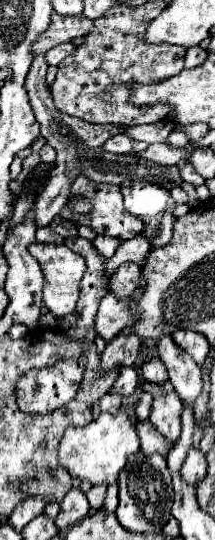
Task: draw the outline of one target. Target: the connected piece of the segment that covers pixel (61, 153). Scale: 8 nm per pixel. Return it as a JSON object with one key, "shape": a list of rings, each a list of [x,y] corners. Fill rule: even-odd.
{"shape":[[[36,55],[34,63],[30,67],[30,75],[26,77],[26,89],[28,89],[28,95],[30,95],[30,105],[34,109],[36,121],[40,123],[42,137],[46,139],[46,143],[50,147],[56,149],[56,165],[50,171],[50,181],[46,183],[46,187],[42,189],[42,193],[38,195],[36,205],[34,205],[36,227],[48,227],[52,223],[52,219],[64,207],[64,203],[68,199],[68,193],[70,193],[70,185],[72,185],[74,177],[78,177],[78,175],[86,175],[88,179],[92,179],[96,183],[114,183],[114,185],[120,185],[128,179],[148,179],[148,181],[156,179],[152,183],[158,183],[166,189],[178,187],[182,183],[178,167],[164,167],[164,165],[156,165],[156,163],[138,159],[134,155],[114,155],[114,153],[104,151],[102,145],[112,135],[118,135],[118,133],[124,131],[120,125],[90,125],[84,119],[70,117],[70,115],[66,115],[66,119],[64,119],[64,115],[54,109],[52,95],[50,95],[50,89],[46,85],[46,71],[48,71],[46,57]]]}

